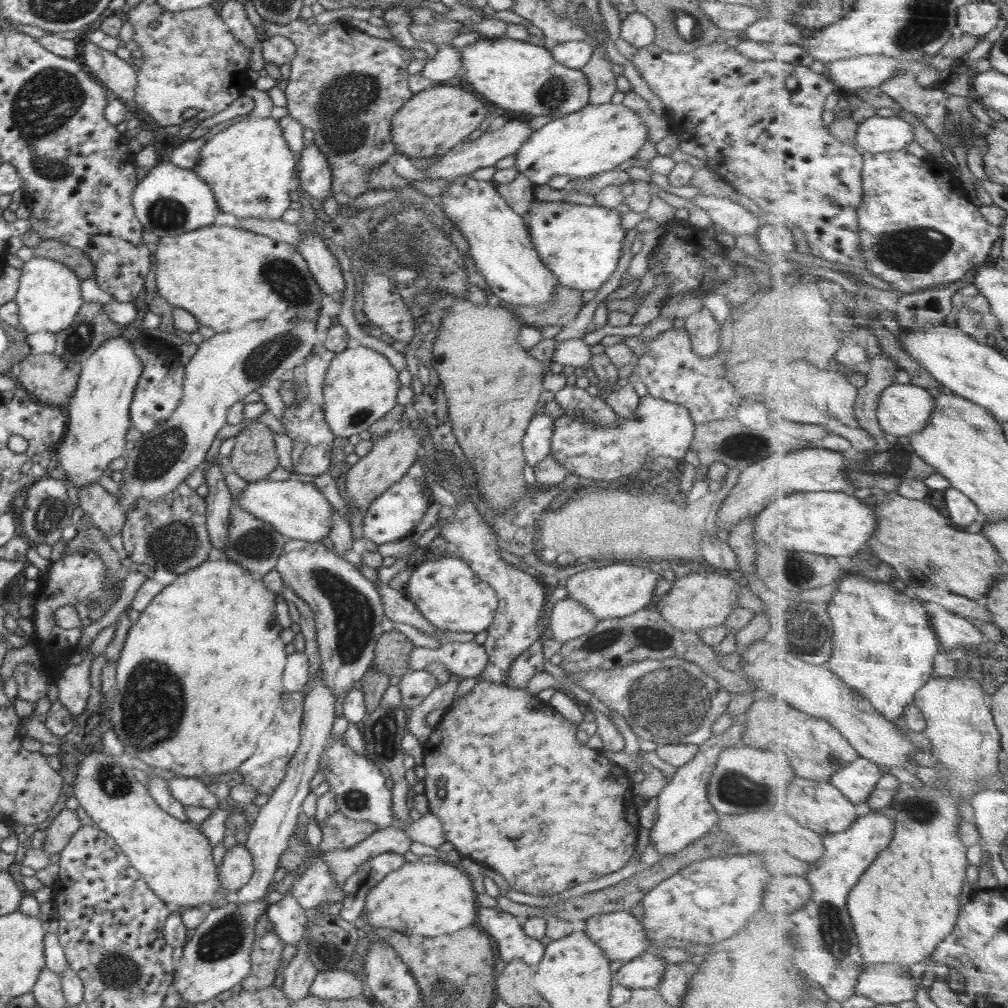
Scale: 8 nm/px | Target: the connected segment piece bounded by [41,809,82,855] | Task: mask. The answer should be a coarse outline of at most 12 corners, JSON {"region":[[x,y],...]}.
{"region":[[64,809],[44,831],[41,849],[60,853],[82,826],[76,811]]}

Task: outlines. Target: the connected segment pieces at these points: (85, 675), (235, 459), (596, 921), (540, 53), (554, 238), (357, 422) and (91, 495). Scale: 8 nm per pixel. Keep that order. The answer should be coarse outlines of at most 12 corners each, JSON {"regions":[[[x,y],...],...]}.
{"regions":[[[88,648],[81,664],[56,676],[59,702],[75,717],[90,695],[92,661]],[[268,425],[235,436],[230,460],[240,478],[266,479],[279,465]],[[629,910],[596,914],[586,935],[610,961],[650,951],[644,925]],[[482,36],[461,49],[476,94],[564,118],[589,103],[581,70],[544,47]],[[540,202],[528,233],[557,282],[598,290],[626,231],[616,209]],[[362,345],[336,353],[323,413],[339,438],[397,404],[398,373]],[[98,480],[80,488],[80,508],[108,536],[125,512]]]}

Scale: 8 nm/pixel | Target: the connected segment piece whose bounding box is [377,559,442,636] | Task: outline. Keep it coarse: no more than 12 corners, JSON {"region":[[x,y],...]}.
{"region":[[408,559],[377,568],[384,616],[437,635],[415,604],[388,582],[403,573]]}

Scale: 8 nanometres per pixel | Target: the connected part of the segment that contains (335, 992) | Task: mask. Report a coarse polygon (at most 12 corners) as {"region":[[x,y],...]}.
{"region":[[346,970],[319,971],[318,998],[362,997],[362,981]]}

